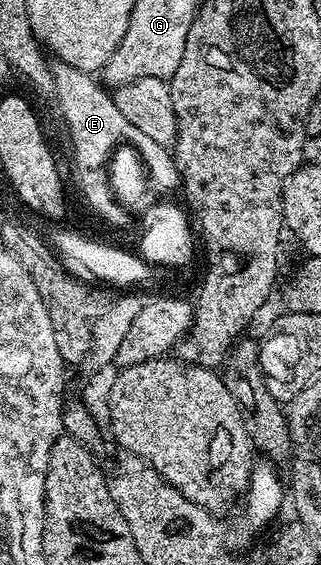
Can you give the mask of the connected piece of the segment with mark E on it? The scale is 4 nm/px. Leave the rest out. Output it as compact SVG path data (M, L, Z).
M55 62L52 67L54 73L53 94L58 95L58 107L62 110L62 119L66 122L66 127L70 130L70 143L74 146L74 163L78 166L78 183L82 186L82 191L86 196L85 202L98 203L98 207L106 207L106 195L102 191L109 191L111 187L102 187L102 174L108 171L110 156L114 148L119 143L130 143L141 155L141 162L145 164L148 172L148 179L151 184L159 191L170 191L173 187L177 188L180 183L180 172L177 163L174 162L174 156L164 145L152 141L152 137L140 133L120 109L116 109L113 94L93 74L76 69L67 63Z

